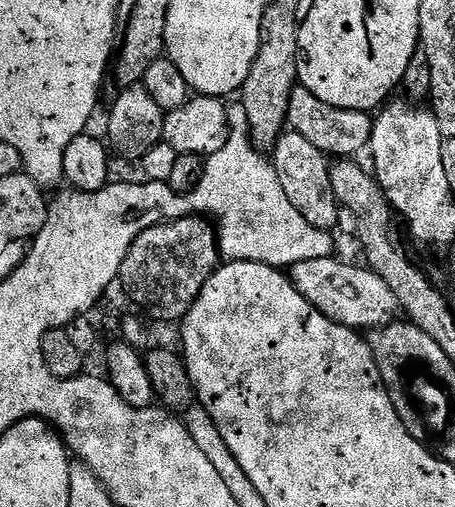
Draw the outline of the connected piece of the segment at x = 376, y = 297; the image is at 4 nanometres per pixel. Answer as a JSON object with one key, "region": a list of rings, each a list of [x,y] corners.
{"region":[[[330,256],[296,263],[289,269],[288,275],[305,300],[338,325],[369,330],[395,321],[400,309],[396,296],[384,280],[363,265],[354,266],[338,259]]]}

